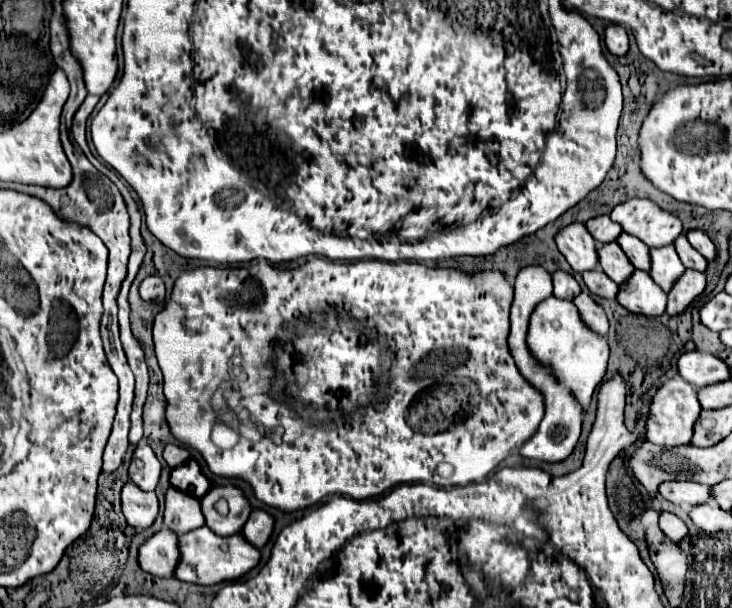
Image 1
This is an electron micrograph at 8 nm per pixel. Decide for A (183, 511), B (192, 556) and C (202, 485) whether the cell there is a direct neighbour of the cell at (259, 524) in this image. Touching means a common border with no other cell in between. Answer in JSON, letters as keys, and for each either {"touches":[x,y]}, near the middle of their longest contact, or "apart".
{"A":"apart","B":{"touches":[248,541]},"C":"apart"}

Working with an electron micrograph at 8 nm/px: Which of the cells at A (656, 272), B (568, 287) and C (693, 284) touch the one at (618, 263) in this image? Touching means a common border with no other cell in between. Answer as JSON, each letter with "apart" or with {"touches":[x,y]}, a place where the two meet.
{"A":"apart","B":"apart","C":"apart"}

